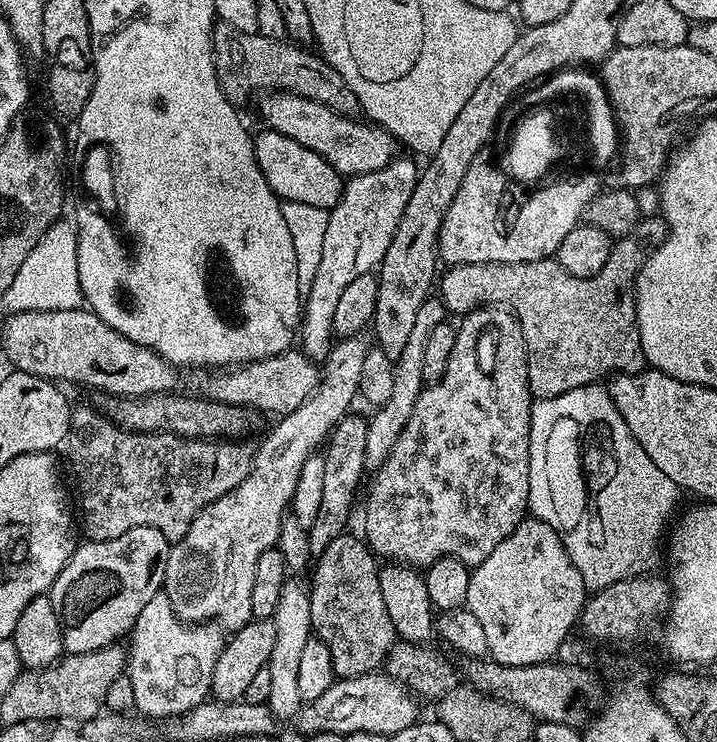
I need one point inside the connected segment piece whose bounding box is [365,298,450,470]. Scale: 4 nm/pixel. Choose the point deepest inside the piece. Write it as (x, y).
(389, 420)

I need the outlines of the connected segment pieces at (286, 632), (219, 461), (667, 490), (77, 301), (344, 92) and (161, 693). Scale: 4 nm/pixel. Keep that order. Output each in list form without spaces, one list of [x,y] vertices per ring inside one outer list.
[[[295,579],[285,580],[282,586],[282,595],[278,597],[278,606],[272,615],[274,622],[274,651],[270,653],[267,667],[270,670],[270,698],[267,706],[277,721],[284,722],[297,715],[302,707],[298,694],[298,665],[306,642],[313,639],[312,619],[310,618],[309,589],[295,584]]]
[[[88,404],[75,405],[72,408],[66,441],[66,472],[74,489],[78,528],[79,531],[80,528],[84,531],[85,541],[118,538],[118,534],[126,534],[126,530],[134,530],[138,526],[162,530],[169,542],[181,540],[186,530],[190,530],[190,522],[194,522],[199,512],[210,502],[230,494],[230,490],[238,487],[252,469],[254,448],[253,445],[244,444],[248,442],[187,440],[184,436],[171,436],[168,432],[128,432],[93,405],[92,408]]]
[[[599,383],[587,384],[578,390],[566,390],[566,394],[558,394],[558,398],[536,400],[533,403],[532,417],[530,418],[530,446],[528,449],[530,450],[528,507],[531,515],[535,519],[546,522],[546,526],[550,526],[558,534],[562,546],[566,546],[566,554],[570,558],[570,562],[574,562],[578,574],[582,574],[582,582],[589,593],[600,592],[606,586],[625,579],[633,570],[639,569],[636,567],[643,560],[648,560],[655,554],[659,544],[661,547],[662,537],[673,519],[672,511],[676,508],[676,499],[682,496],[681,489],[677,488],[674,482],[670,482],[670,478],[666,478],[666,474],[662,474],[662,470],[658,470],[658,466],[654,466],[654,462],[650,462],[650,457],[646,455],[646,450],[642,450],[638,438],[634,438],[634,434],[630,434],[630,426],[626,426],[626,422],[622,422],[622,414],[618,414],[614,402],[608,396],[607,387],[601,386]]]
[[[67,218],[56,220],[34,249],[23,259],[13,282],[2,298],[2,304],[13,312],[49,312],[70,310],[83,305],[81,288],[82,265],[79,261],[80,234],[75,223]]]
[[[223,22],[217,23],[212,30],[212,57],[216,63],[216,77],[220,89],[233,104],[240,106],[247,96],[255,92],[271,94],[274,92],[289,92],[302,98],[310,98],[314,102],[324,104],[334,114],[342,114],[353,118],[361,115],[360,103],[346,86],[342,74],[334,70],[324,57],[315,51],[307,52],[307,47],[272,34],[257,34],[256,32],[239,32],[234,26]]]
[[[163,594],[150,598],[150,602],[146,602],[146,607],[142,609],[142,614],[138,614],[136,625],[130,633],[132,645],[127,645],[126,648],[126,674],[134,686],[135,711],[152,720],[167,722],[172,717],[186,714],[205,703],[212,691],[214,662],[218,662],[218,654],[222,654],[225,639],[225,633],[219,624],[190,624],[179,620]]]

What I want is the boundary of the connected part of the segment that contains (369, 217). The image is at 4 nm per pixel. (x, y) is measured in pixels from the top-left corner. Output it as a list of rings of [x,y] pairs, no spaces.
[[[397,158],[382,170],[370,170],[370,174],[358,174],[344,185],[340,200],[328,213],[326,239],[322,242],[322,258],[318,270],[314,270],[314,282],[302,300],[302,319],[298,329],[298,344],[305,356],[323,362],[327,360],[334,337],[334,309],[342,290],[362,274],[379,269],[386,250],[398,230],[402,210],[414,194],[418,164],[412,160]]]

